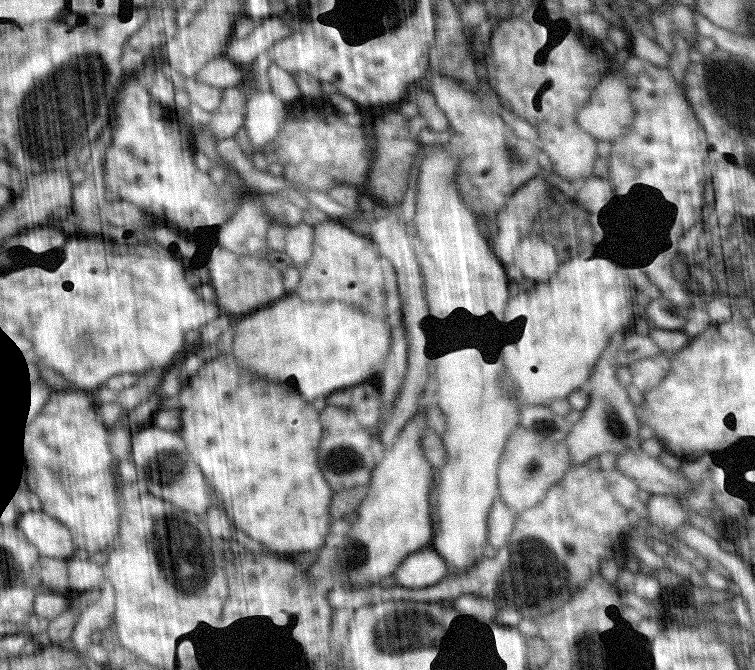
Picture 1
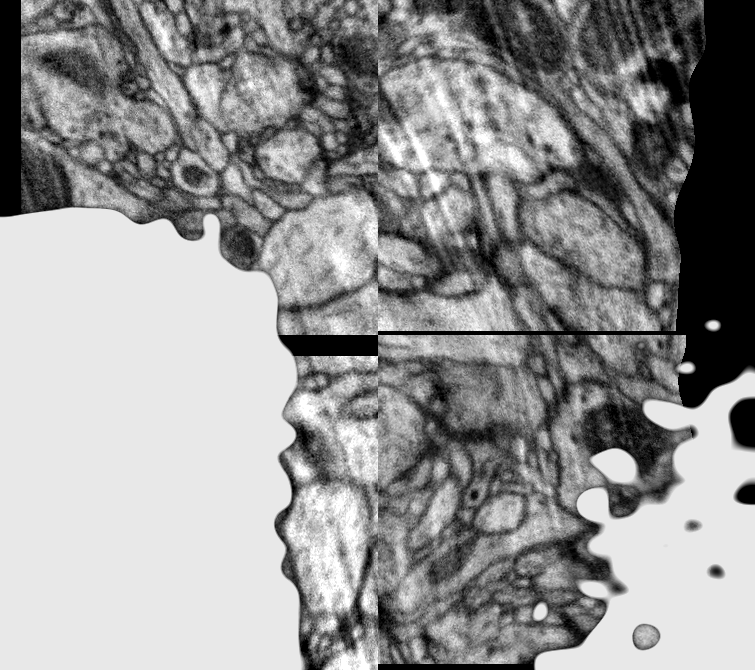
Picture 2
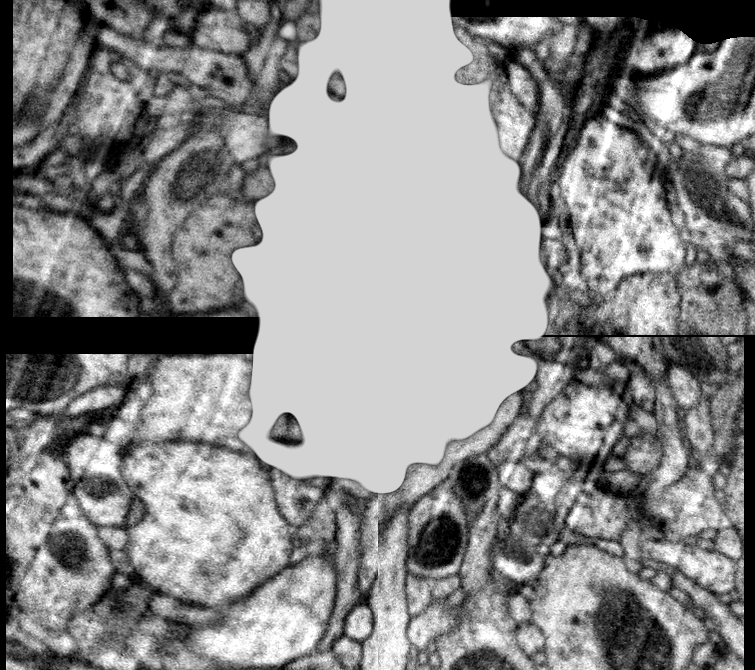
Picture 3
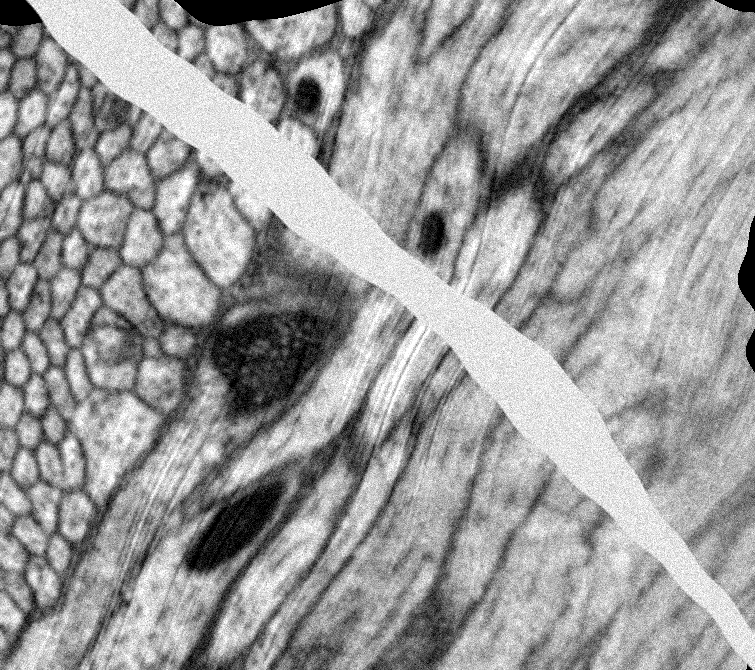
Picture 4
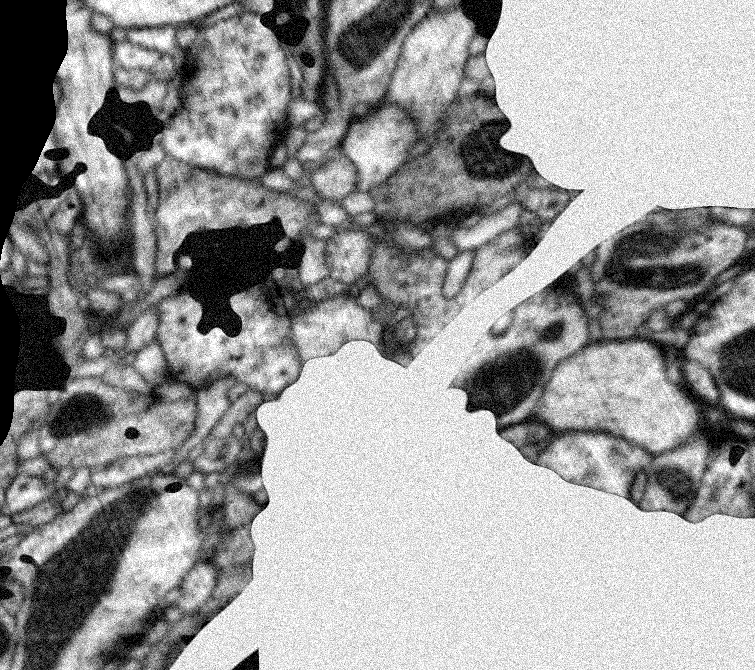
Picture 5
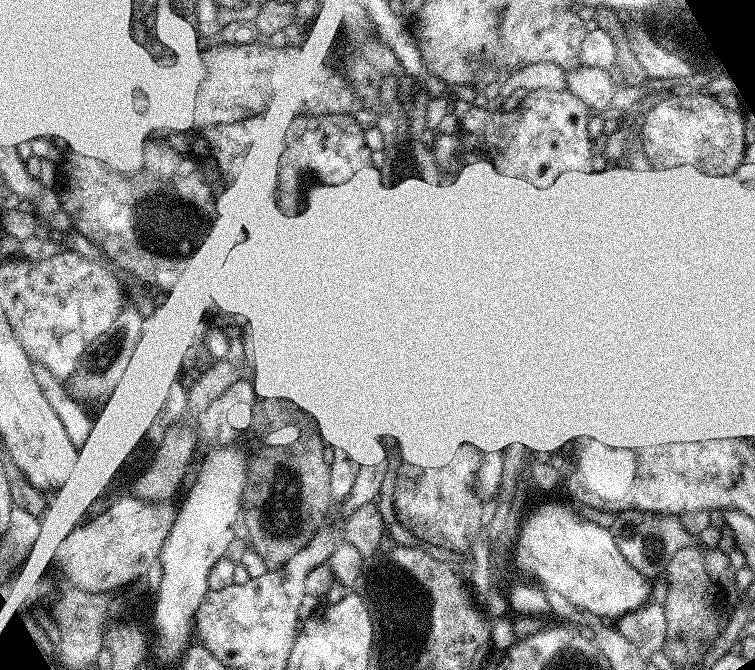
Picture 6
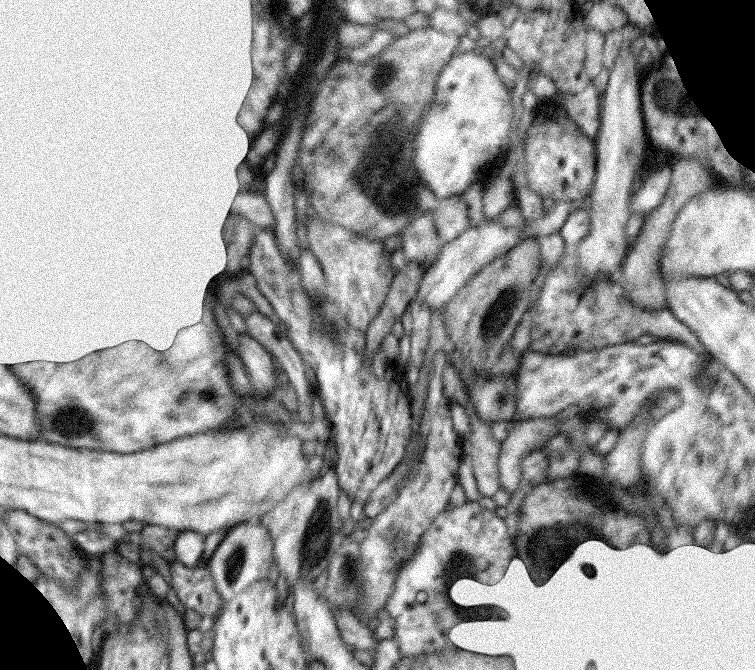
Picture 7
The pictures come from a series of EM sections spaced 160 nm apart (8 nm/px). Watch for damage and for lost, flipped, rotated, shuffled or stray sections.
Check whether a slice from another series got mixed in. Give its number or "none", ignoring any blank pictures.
4

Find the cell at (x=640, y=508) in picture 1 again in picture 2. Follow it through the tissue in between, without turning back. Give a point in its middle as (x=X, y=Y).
(x=192, y=173)

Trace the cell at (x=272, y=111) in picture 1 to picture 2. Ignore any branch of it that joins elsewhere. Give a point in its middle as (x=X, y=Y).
(x=503, y=512)

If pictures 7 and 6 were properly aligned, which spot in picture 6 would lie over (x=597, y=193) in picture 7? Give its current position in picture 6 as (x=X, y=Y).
(x=196, y=600)

